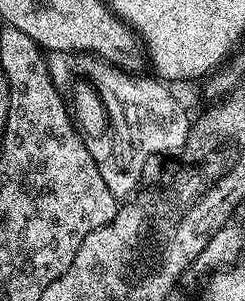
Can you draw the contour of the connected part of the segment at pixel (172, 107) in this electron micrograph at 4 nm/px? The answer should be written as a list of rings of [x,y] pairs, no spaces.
[[[55,52],[48,57],[47,63],[49,74],[54,78],[60,75],[59,70],[69,66],[75,74],[73,76],[89,81],[103,100],[109,125],[115,132],[112,148],[115,165],[114,171],[108,176],[108,187],[119,200],[130,197],[138,189],[137,184],[149,158],[180,151],[186,142],[192,126],[191,114],[170,91],[172,89],[160,79],[122,70],[88,52]]]

